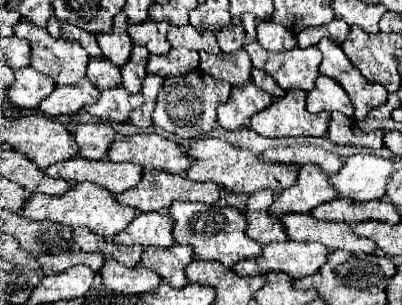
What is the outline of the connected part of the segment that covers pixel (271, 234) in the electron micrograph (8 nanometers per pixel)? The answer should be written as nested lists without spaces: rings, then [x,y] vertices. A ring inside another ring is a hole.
[[[264,189],[264,191],[252,193],[244,207],[244,217],[248,223],[246,237],[262,245],[288,239],[288,235],[284,233],[284,227],[280,227],[280,221],[268,215],[268,207],[272,205],[272,201],[274,201],[274,191]]]

